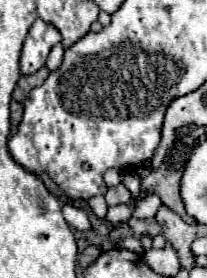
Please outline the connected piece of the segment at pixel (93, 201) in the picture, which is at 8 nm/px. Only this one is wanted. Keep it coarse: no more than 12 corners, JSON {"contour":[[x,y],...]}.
{"contour":[[94,196],[88,206],[98,218],[106,218],[108,206],[104,196]]}

